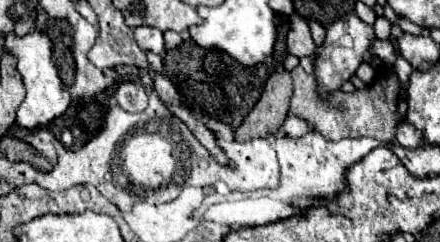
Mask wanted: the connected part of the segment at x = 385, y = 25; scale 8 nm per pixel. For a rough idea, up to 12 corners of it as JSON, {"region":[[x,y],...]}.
{"region":[[378,18],[374,34],[380,40],[390,40],[390,22]]}

